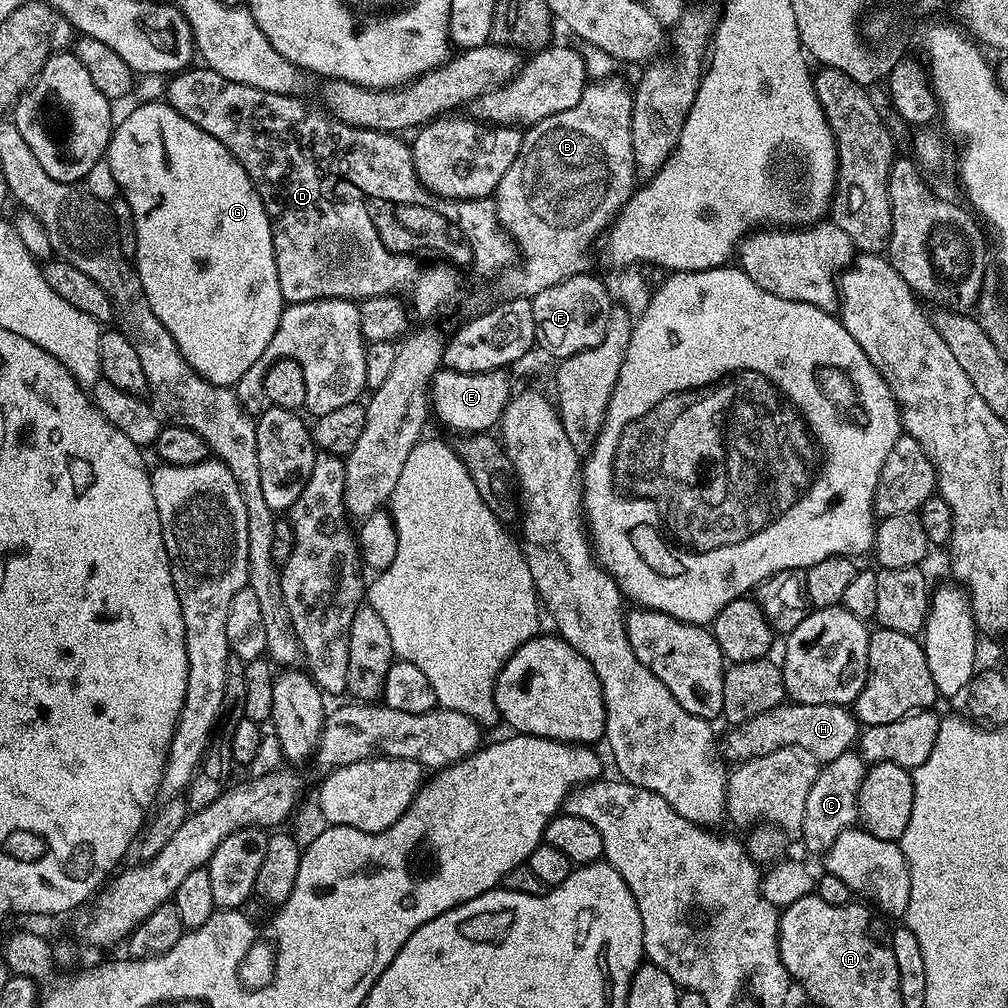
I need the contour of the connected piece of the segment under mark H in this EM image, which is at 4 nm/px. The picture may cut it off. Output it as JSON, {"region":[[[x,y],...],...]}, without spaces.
{"region":[[[785,702],[771,708],[766,714],[758,714],[758,718],[750,718],[745,724],[735,725],[731,731],[728,736],[728,756],[732,762],[770,754],[779,748],[801,748],[825,765],[857,743],[858,721],[847,707],[839,704]]]}

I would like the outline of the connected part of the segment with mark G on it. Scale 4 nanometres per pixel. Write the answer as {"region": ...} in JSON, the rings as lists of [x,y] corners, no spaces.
{"region":[[[144,102],[139,105],[124,121],[117,123],[112,129],[112,137],[108,143],[106,159],[110,170],[114,170],[117,189],[122,193],[122,199],[128,203],[132,211],[132,221],[136,227],[136,255],[134,257],[134,267],[140,276],[142,290],[146,290],[146,298],[150,302],[150,310],[170,330],[170,338],[178,342],[178,350],[190,362],[190,366],[200,376],[207,378],[212,384],[222,384],[225,386],[235,386],[238,378],[262,358],[262,350],[266,350],[266,342],[274,338],[274,330],[278,326],[278,318],[284,313],[285,303],[282,298],[282,290],[278,286],[278,270],[274,266],[274,246],[272,245],[272,227],[268,221],[266,210],[262,206],[262,198],[258,198],[258,190],[254,182],[242,170],[242,166],[218,142],[218,138],[210,138],[194,122],[182,118],[171,108],[167,102]]]}

